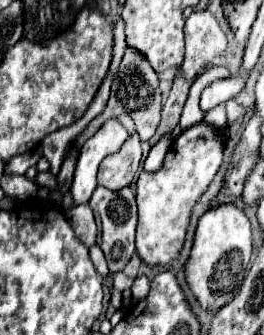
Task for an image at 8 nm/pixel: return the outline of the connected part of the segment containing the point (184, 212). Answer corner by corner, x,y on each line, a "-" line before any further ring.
199,122
183,130
175,138
161,170
153,172
151,176
147,172
139,174
137,178
137,206
139,206
137,254
143,264
167,266
179,256
179,252
183,250
191,210
209,188
217,170
221,168
223,152
225,152
223,134
217,132
213,126
209,126
207,122

